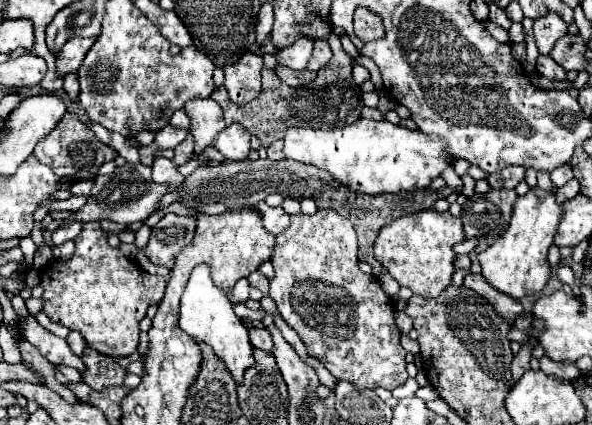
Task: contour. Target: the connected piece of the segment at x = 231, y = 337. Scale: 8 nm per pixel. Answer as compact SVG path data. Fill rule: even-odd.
M207 265L195 267L195 271L189 277L189 283L187 283L187 287L185 287L183 295L181 295L179 327L185 333L189 333L191 337L195 337L197 341L207 343L215 351L215 355L225 363L225 367L233 375L235 383L237 385L243 383L245 369L255 365L253 347L251 347L251 341L249 341L249 335L247 335L247 327L233 313L233 307L231 307L227 295L223 295L223 291L213 285Z

